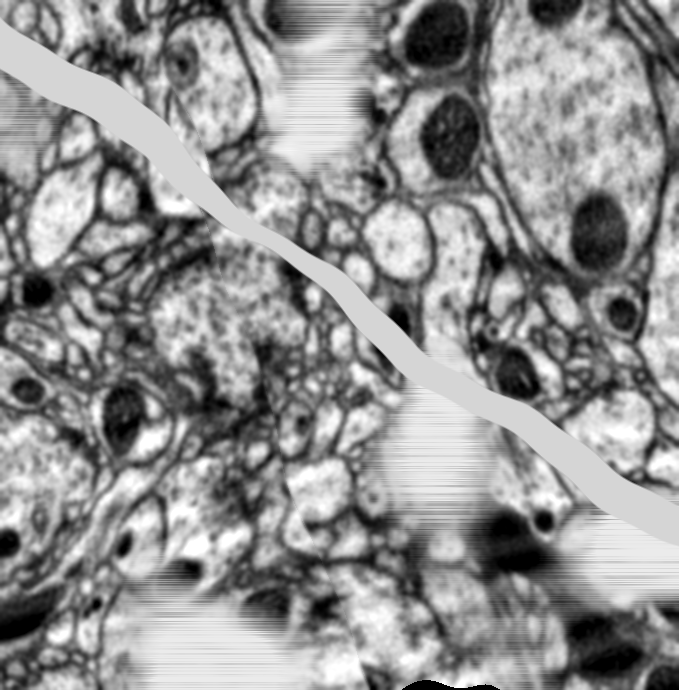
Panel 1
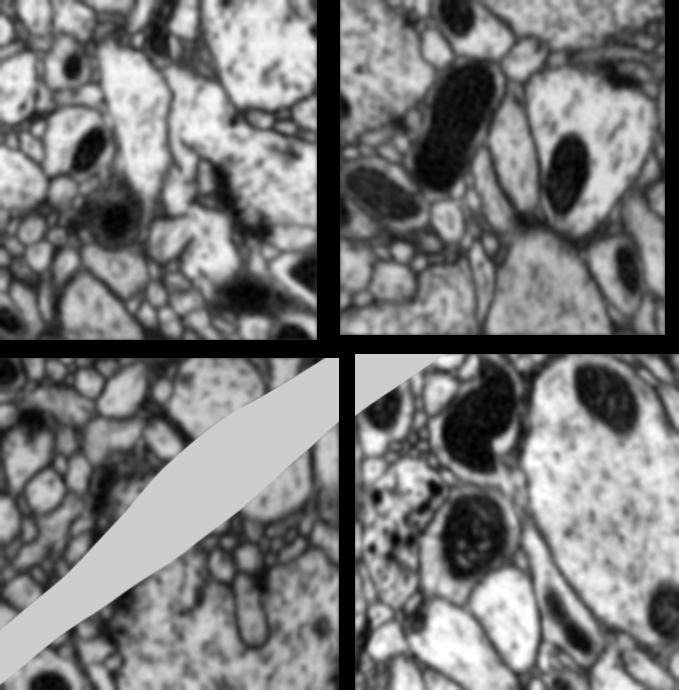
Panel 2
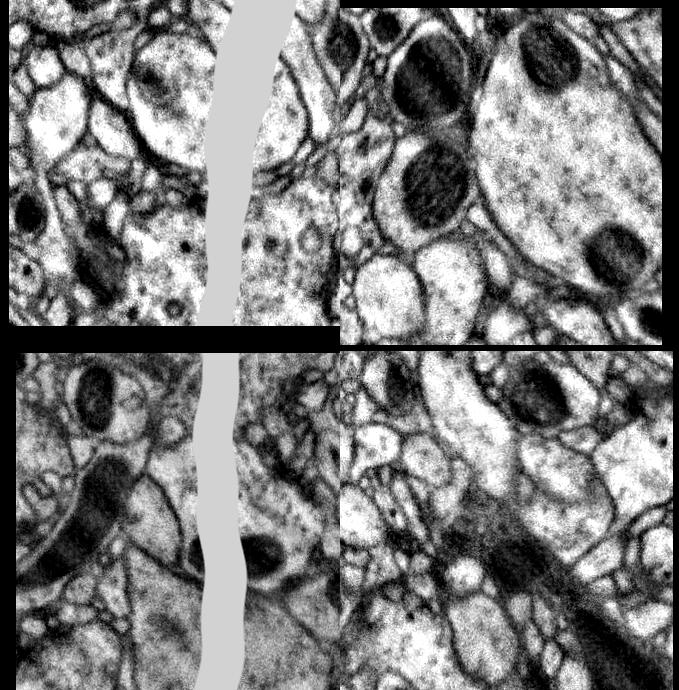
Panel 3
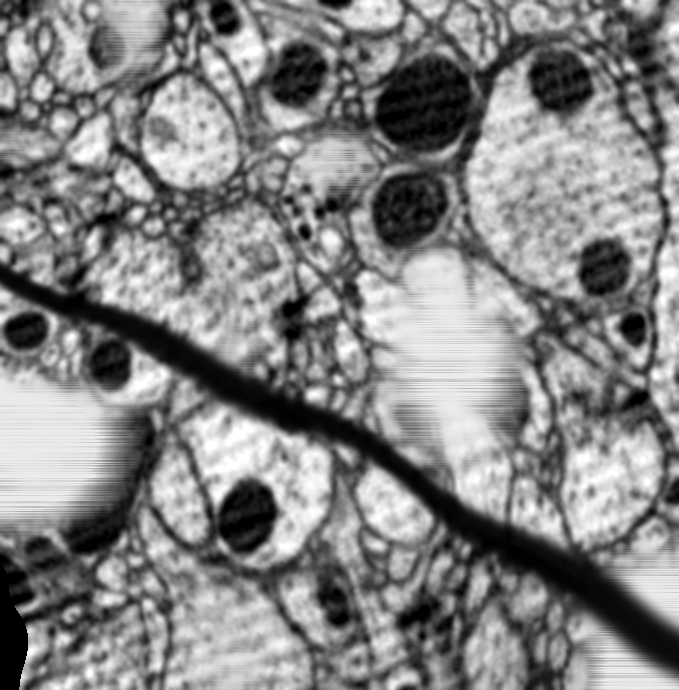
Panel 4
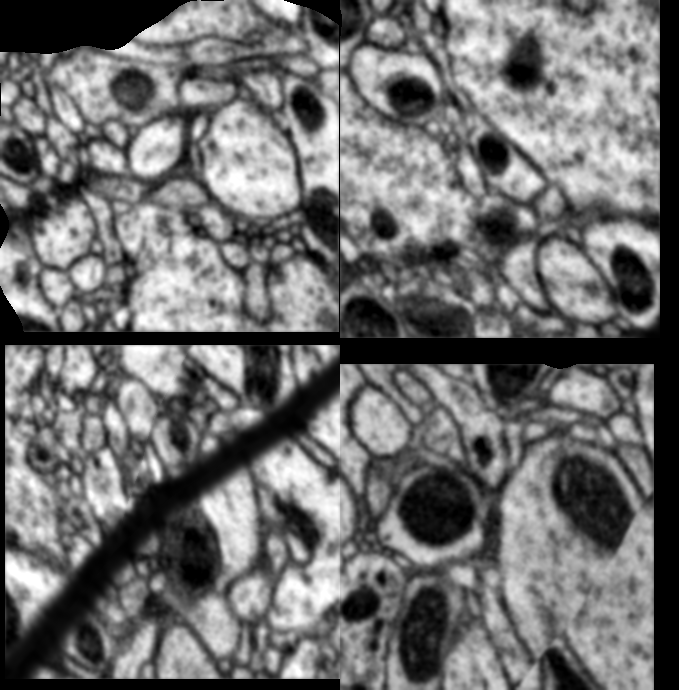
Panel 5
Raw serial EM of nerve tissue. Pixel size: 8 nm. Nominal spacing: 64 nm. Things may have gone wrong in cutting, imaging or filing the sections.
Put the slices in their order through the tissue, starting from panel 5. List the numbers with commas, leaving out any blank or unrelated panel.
5, 2, 4, 3, 1

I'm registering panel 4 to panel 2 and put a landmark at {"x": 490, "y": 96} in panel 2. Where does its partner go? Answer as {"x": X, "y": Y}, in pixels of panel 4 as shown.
{"x": 150, "y": 448}

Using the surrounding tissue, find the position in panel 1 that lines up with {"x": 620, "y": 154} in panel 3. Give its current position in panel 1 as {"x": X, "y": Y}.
{"x": 617, "y": 98}

